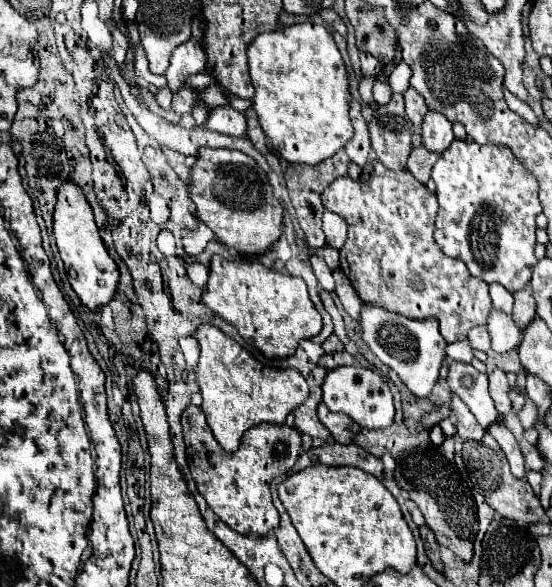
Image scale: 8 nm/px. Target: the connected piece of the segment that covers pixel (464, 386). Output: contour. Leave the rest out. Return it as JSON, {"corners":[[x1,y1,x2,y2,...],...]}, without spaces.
{"corners":[[450,363,446,383,454,395,458,395,474,413,478,423,486,429,490,423,500,421,500,413,494,407,494,401,488,393,488,377,486,373,476,371,468,363]]}

